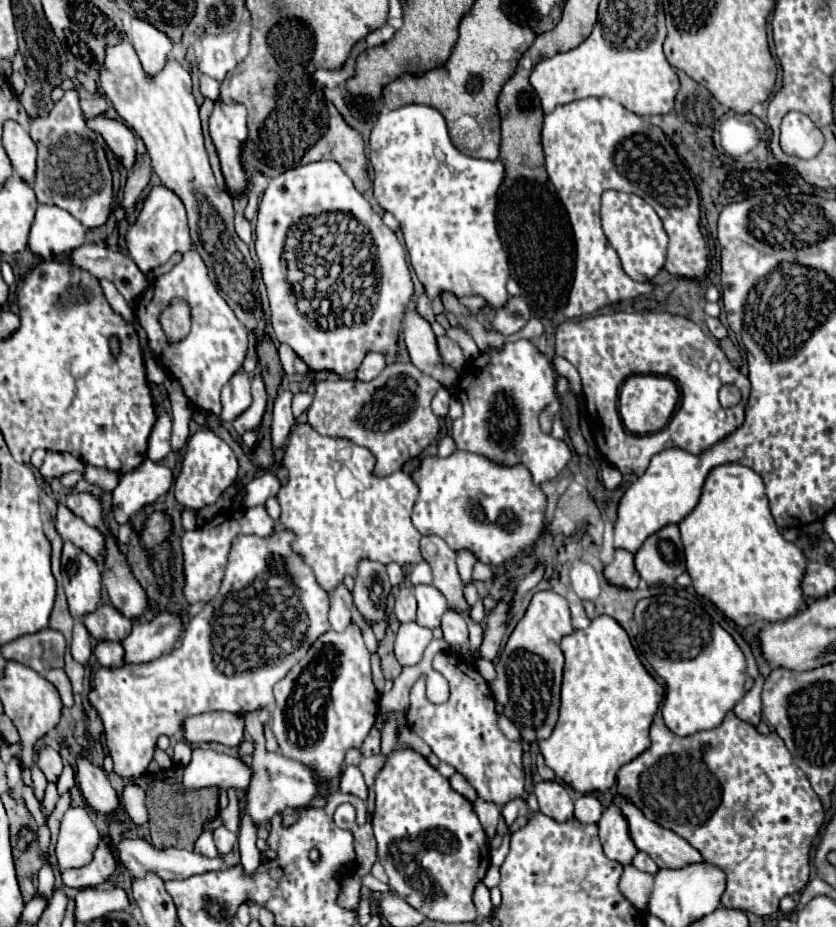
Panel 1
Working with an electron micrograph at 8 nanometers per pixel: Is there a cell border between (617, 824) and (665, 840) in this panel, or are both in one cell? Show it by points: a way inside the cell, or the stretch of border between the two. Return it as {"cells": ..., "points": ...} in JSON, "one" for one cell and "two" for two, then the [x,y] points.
{"cells":"two","points":[[615,802],[620,805],[623,815],[625,815],[629,822],[630,834],[638,851]]}

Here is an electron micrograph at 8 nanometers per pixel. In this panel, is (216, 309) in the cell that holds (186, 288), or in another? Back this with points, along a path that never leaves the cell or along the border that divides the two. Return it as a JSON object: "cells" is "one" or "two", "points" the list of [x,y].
{"cells":"one","points":[[201,295]]}

